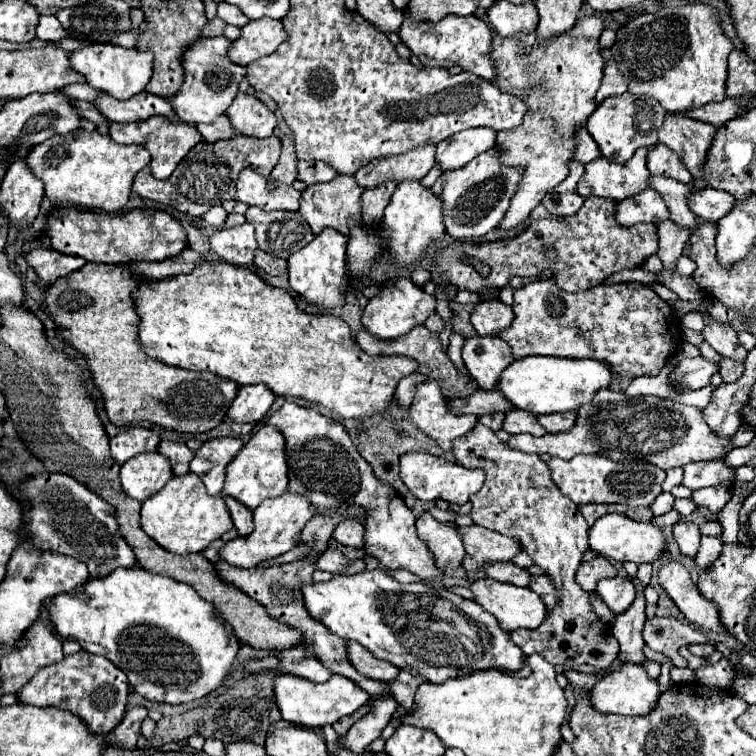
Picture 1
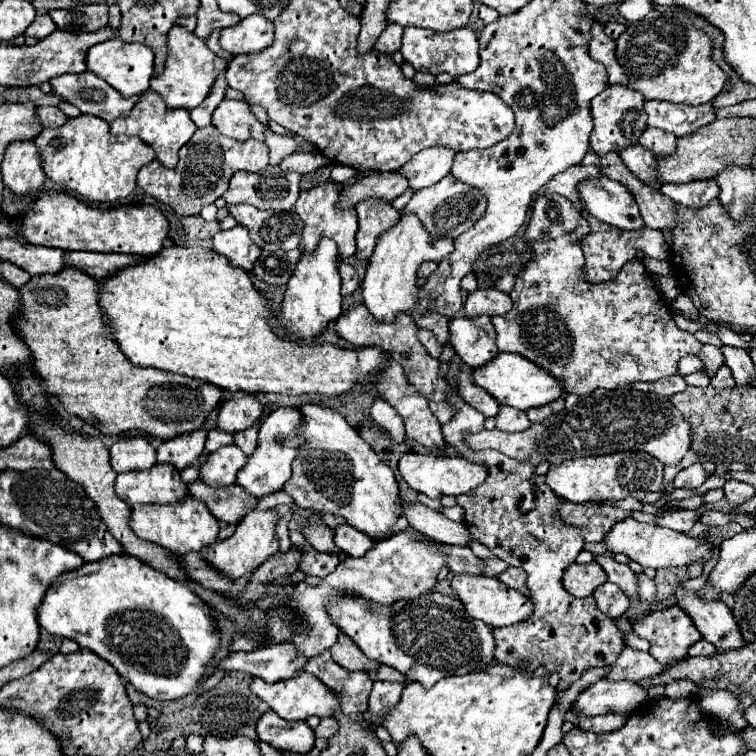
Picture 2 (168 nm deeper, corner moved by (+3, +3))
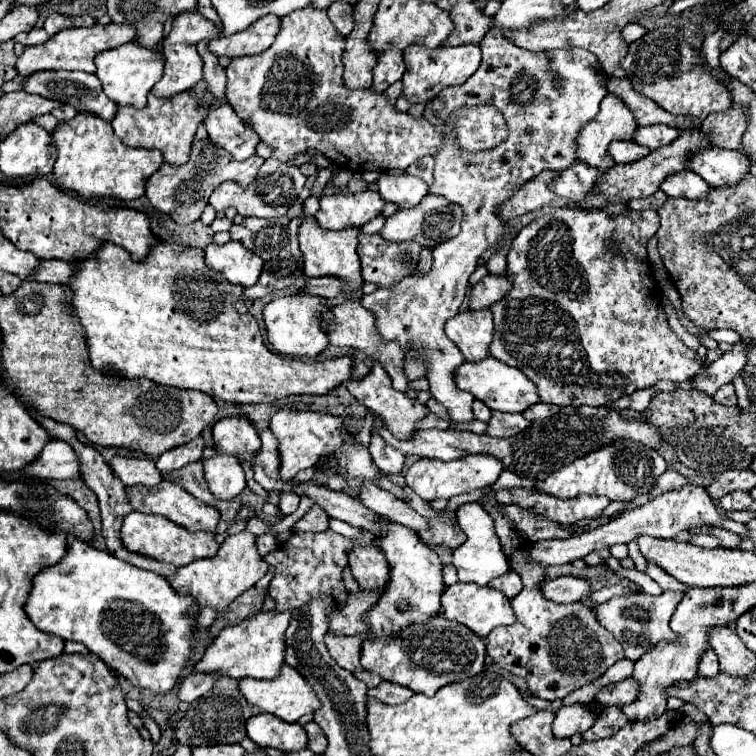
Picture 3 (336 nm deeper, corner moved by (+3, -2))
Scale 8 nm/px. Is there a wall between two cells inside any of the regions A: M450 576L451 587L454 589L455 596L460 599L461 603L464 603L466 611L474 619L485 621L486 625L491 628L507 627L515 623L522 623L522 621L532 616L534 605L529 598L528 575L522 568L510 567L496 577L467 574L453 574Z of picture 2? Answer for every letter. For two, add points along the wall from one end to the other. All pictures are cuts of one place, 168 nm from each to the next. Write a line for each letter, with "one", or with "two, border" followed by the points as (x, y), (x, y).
A: two, border (496, 576), (511, 588), (515, 588), (528, 597)

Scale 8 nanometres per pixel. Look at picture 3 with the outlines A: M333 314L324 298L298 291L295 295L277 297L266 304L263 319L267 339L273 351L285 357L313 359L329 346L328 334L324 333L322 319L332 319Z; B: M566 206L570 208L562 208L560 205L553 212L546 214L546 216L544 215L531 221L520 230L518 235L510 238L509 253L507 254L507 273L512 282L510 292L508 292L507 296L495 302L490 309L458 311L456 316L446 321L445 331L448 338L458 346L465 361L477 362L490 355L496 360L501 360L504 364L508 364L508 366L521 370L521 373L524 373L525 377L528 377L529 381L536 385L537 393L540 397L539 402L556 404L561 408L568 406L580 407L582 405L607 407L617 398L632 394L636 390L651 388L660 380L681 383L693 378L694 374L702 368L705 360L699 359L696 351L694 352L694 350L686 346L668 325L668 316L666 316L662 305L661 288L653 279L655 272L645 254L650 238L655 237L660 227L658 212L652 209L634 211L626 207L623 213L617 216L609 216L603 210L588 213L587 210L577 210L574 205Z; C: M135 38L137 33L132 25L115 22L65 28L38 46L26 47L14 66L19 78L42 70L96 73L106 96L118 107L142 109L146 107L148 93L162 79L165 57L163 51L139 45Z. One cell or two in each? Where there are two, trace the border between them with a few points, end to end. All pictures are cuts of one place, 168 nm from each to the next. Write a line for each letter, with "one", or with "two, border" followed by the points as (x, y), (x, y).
A: one
B: two, border (489, 309), (492, 314), (493, 325), (493, 334), (487, 348), (489, 354)
C: two, border (134, 41), (122, 43), (116, 47), (101, 51), (93, 60), (95, 72)

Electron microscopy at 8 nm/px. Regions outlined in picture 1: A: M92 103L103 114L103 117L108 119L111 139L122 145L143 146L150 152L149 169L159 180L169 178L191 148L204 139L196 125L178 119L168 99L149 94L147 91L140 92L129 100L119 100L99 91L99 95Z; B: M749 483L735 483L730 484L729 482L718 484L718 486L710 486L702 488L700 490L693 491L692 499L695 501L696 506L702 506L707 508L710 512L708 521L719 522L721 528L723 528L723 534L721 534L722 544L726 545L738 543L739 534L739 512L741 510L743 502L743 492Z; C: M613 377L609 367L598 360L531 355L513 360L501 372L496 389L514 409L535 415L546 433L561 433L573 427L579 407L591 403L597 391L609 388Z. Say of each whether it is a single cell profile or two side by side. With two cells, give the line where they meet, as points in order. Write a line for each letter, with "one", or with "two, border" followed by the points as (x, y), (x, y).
A: two, border (177, 119), (157, 114), (147, 116), (139, 121), (112, 121), (108, 123)
B: two, border (734, 484), (730, 499), (718, 512), (716, 518), (718, 521)
C: two, border (575, 411), (571, 409), (543, 413), (537, 417)

